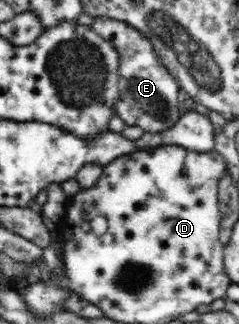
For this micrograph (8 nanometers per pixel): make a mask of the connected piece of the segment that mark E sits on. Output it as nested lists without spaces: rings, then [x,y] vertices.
[[[106,17],[94,19],[92,27],[118,51],[120,83],[118,83],[118,103],[115,115],[124,120],[126,127],[140,127],[144,133],[158,133],[172,129],[181,117],[182,108],[178,102],[180,89],[174,76],[159,61],[152,43],[145,35],[122,21]]]

